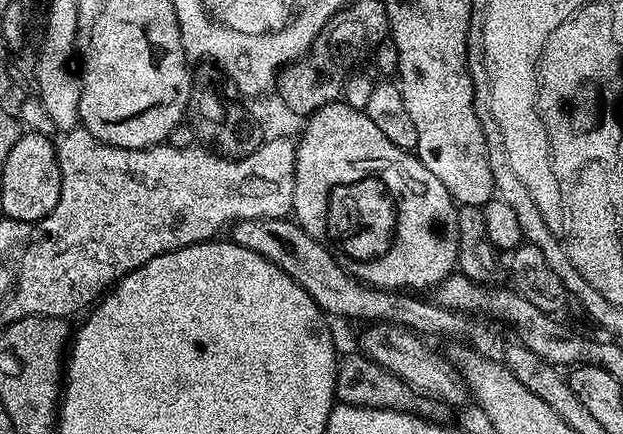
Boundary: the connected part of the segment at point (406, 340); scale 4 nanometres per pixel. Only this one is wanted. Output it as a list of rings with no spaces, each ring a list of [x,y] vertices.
[[[374,322],[366,327],[369,328],[361,339],[360,350],[391,373],[395,373],[407,386],[412,387],[416,394],[436,399],[441,405],[461,403],[467,399],[467,388],[461,376],[453,370],[452,363],[444,354],[436,355],[425,344],[428,342],[422,336],[410,331],[407,327],[399,327],[396,323]]]

